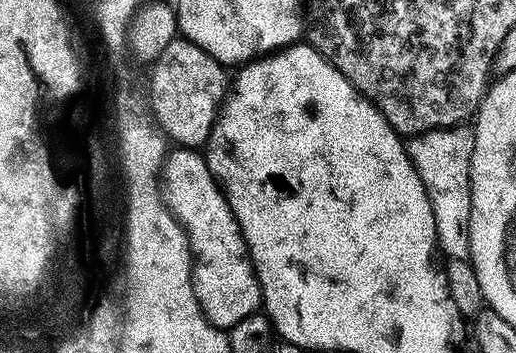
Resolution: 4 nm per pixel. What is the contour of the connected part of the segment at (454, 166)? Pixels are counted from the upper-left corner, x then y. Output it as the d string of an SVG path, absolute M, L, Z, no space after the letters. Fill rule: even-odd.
M470 127L437 129L413 138L408 148L416 171L430 196L436 215L439 250L449 260L470 261L470 220L472 219L472 155L476 147L475 130Z

